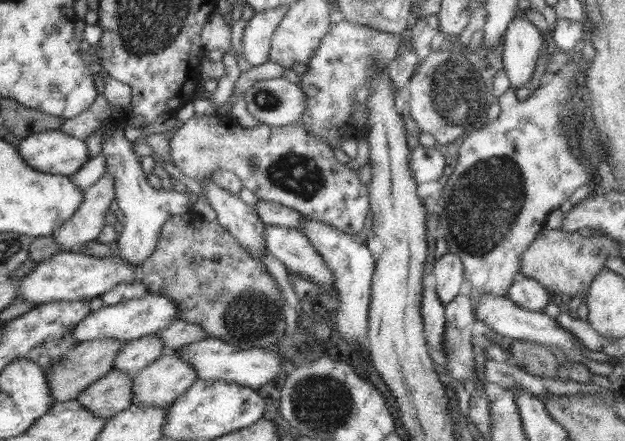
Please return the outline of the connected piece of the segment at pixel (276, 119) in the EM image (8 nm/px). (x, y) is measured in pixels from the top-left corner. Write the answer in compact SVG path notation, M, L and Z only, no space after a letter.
M284 77L262 79L243 95L246 110L259 122L284 127L302 119L306 111L306 92Z

